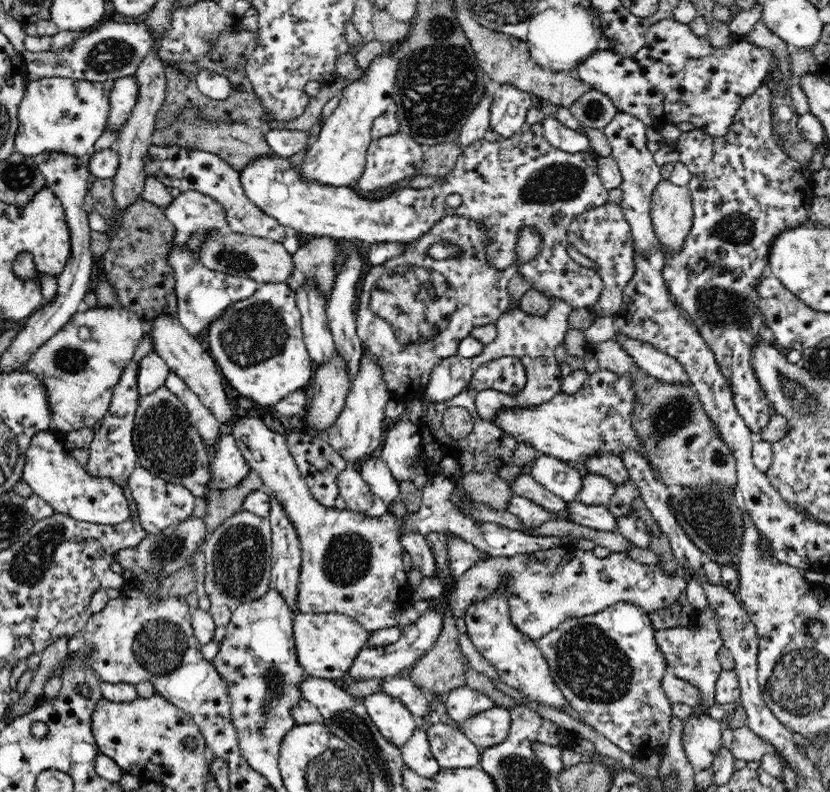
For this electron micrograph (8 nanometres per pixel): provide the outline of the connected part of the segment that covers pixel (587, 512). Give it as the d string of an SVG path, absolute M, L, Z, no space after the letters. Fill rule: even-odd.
M576 499L565 507L570 522L601 531L617 530L617 518L604 505L588 506Z

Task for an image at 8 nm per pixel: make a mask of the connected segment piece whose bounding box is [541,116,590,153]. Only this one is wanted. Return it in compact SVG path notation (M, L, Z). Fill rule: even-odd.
M548 116L541 119L543 135L554 148L564 152L579 153L586 151L589 146L589 139L584 133L576 132L564 126L556 117Z

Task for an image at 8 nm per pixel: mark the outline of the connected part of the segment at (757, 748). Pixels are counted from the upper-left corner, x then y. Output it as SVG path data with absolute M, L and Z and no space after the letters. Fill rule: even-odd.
M748 726L732 729L731 753L738 760L758 762L770 752L770 746L754 734Z

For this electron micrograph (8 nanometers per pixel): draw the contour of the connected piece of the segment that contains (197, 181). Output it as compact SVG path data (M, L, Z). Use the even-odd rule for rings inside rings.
M152 144L145 156L146 176L156 177L162 184L178 188L180 192L196 190L222 204L226 211L226 224L234 233L246 233L282 243L286 230L275 218L261 211L245 195L240 173L215 154L184 148L183 146L156 146Z

